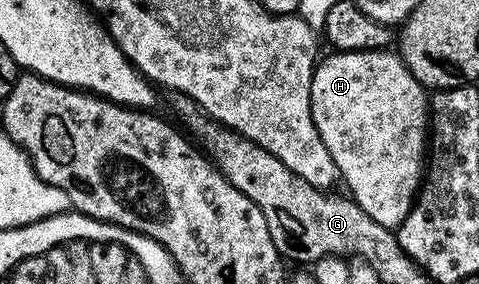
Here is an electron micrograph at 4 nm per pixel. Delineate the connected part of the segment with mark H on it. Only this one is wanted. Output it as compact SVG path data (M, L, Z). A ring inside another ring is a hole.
M382 49L380 51L340 51L330 52L318 62L313 71L311 83L311 117L315 121L315 129L327 145L331 157L335 161L340 178L345 179L349 186L348 194L371 217L371 221L379 221L379 225L400 227L401 223L407 217L407 213L413 208L413 200L417 197L417 192L423 182L423 160L427 155L427 91L421 83L415 81L414 75L407 69L400 56L394 52Z

